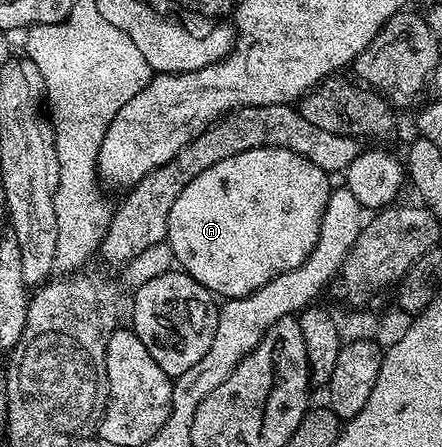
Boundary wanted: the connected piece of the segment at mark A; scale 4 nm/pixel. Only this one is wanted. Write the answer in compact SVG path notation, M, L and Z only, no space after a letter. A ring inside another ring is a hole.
M275 147L248 149L248 153L236 153L236 157L216 161L216 165L212 165L212 169L204 169L204 173L200 173L200 177L188 181L188 185L184 185L184 193L180 193L180 197L176 197L176 205L172 205L172 213L168 213L165 242L170 244L175 264L185 274L191 275L199 285L207 287L215 296L226 299L239 299L241 295L251 295L252 292L263 287L268 281L272 281L280 273L288 273L292 269L296 269L311 255L318 240L324 209L332 190L332 183L326 180L325 173L323 168L312 165L312 161L308 161L304 156L292 153L288 149L276 149Z

